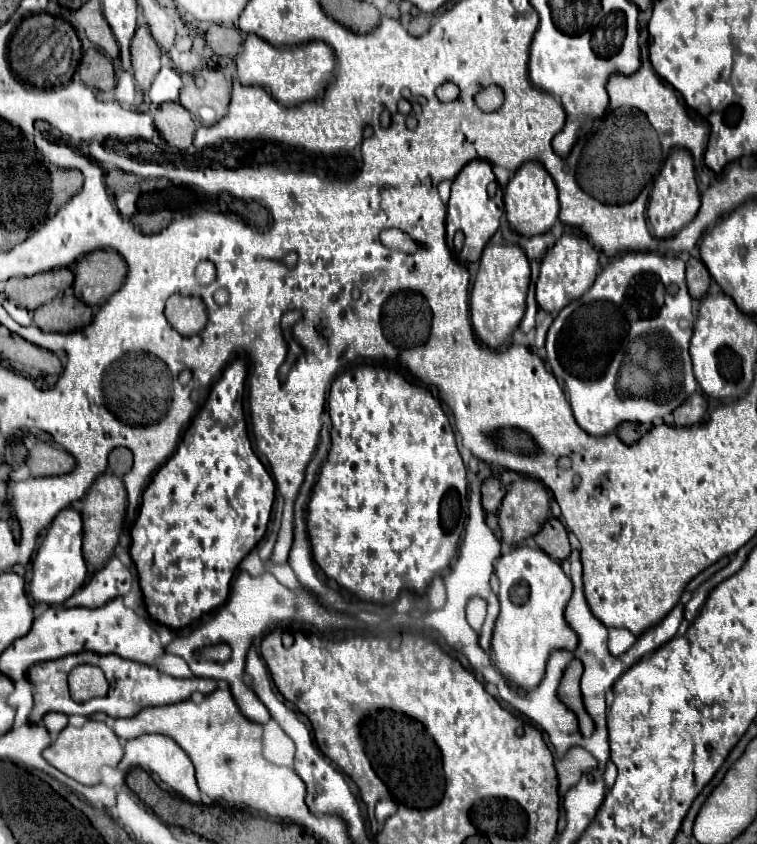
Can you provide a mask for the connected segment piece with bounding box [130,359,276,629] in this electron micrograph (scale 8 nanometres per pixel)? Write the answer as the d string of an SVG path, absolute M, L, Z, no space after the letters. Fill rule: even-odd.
M236 359L226 367L222 377L214 383L206 403L186 429L178 449L156 471L142 495L140 515L132 529L130 555L138 569L150 617L170 629L182 629L226 603L238 563L254 549L268 527L276 485L248 439L242 407L246 375L248 365L244 359Z

